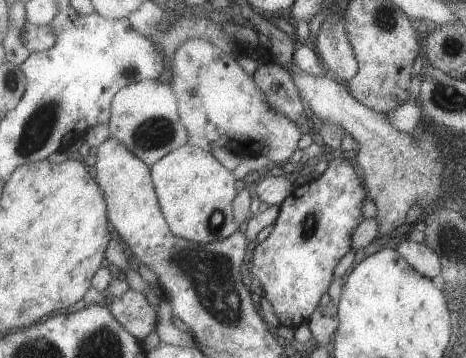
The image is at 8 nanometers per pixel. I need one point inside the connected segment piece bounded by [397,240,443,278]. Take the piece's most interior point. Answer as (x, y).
(426, 261)

